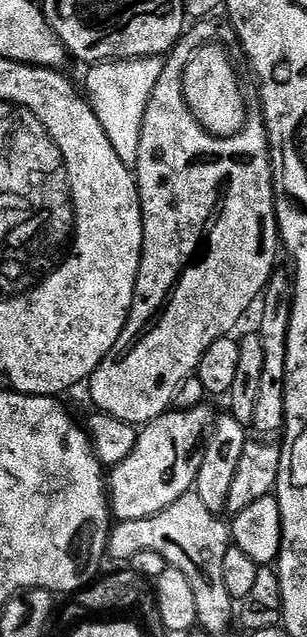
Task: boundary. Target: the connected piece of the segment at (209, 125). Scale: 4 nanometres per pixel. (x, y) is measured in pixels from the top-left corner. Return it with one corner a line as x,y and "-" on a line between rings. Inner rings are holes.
219,42
206,44
191,55
183,71
183,93
193,118
206,132
220,138
232,138
247,120
247,104
243,101
239,76
221,45

